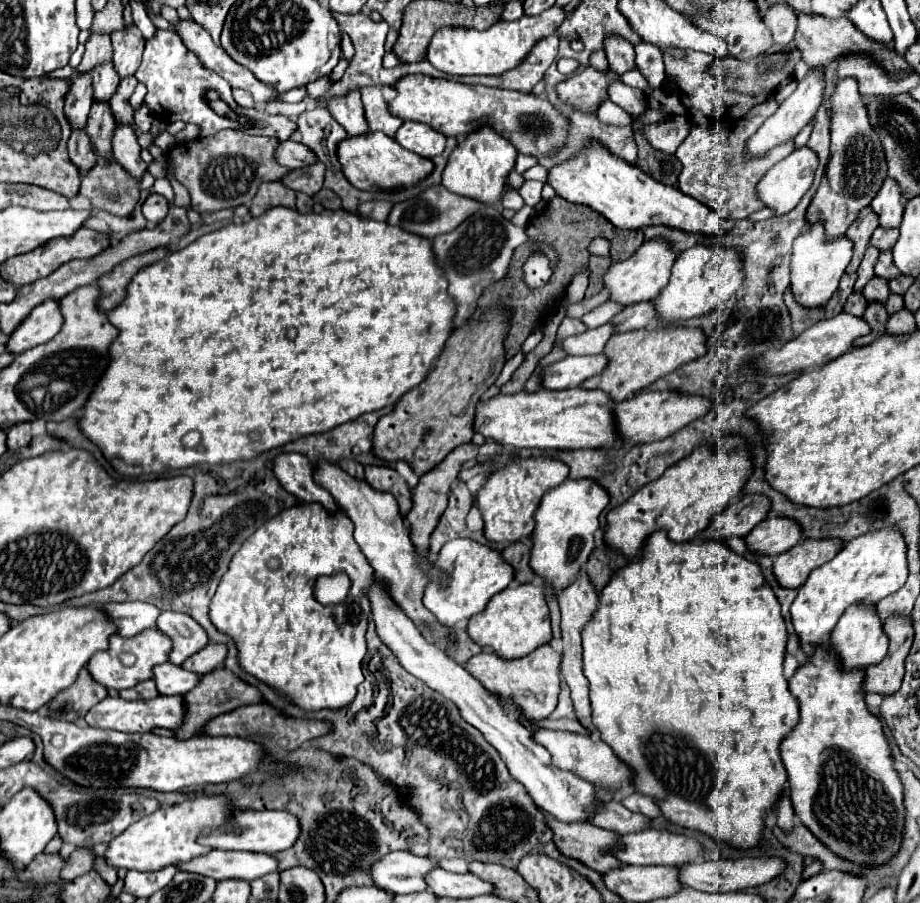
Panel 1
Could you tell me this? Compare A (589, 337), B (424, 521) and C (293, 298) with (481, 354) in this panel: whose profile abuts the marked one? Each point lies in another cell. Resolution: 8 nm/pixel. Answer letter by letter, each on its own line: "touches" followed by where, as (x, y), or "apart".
A: apart
B: touches (445, 457)
C: touches (429, 371)

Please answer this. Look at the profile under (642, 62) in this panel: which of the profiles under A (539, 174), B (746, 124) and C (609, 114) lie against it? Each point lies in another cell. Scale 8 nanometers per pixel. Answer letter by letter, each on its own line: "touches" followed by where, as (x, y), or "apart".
A: apart
B: touches (663, 64)
C: apart

